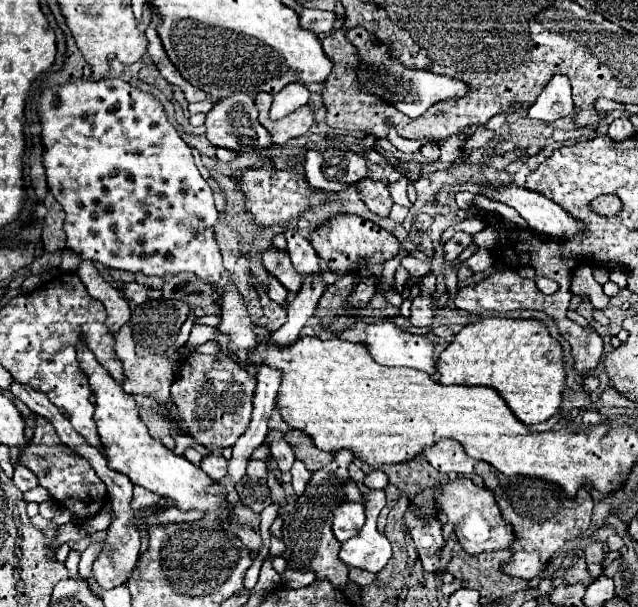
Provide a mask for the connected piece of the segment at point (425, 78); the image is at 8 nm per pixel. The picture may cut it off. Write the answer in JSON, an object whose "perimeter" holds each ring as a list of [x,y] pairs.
{"perimeter":[[[362,26],[346,30],[346,34],[348,34],[346,38],[356,46],[356,54],[360,58],[360,66],[356,70],[360,88],[366,94],[374,94],[374,96],[382,98],[390,106],[398,108],[402,114],[408,114],[410,118],[422,116],[436,102],[462,98],[470,92],[468,84],[464,84],[456,78],[440,76],[440,74],[434,74],[430,70],[412,70],[412,68],[402,66],[402,62],[398,58],[392,58],[392,52],[388,50],[388,44],[376,42],[376,36],[368,34],[368,30],[362,28]]]}

